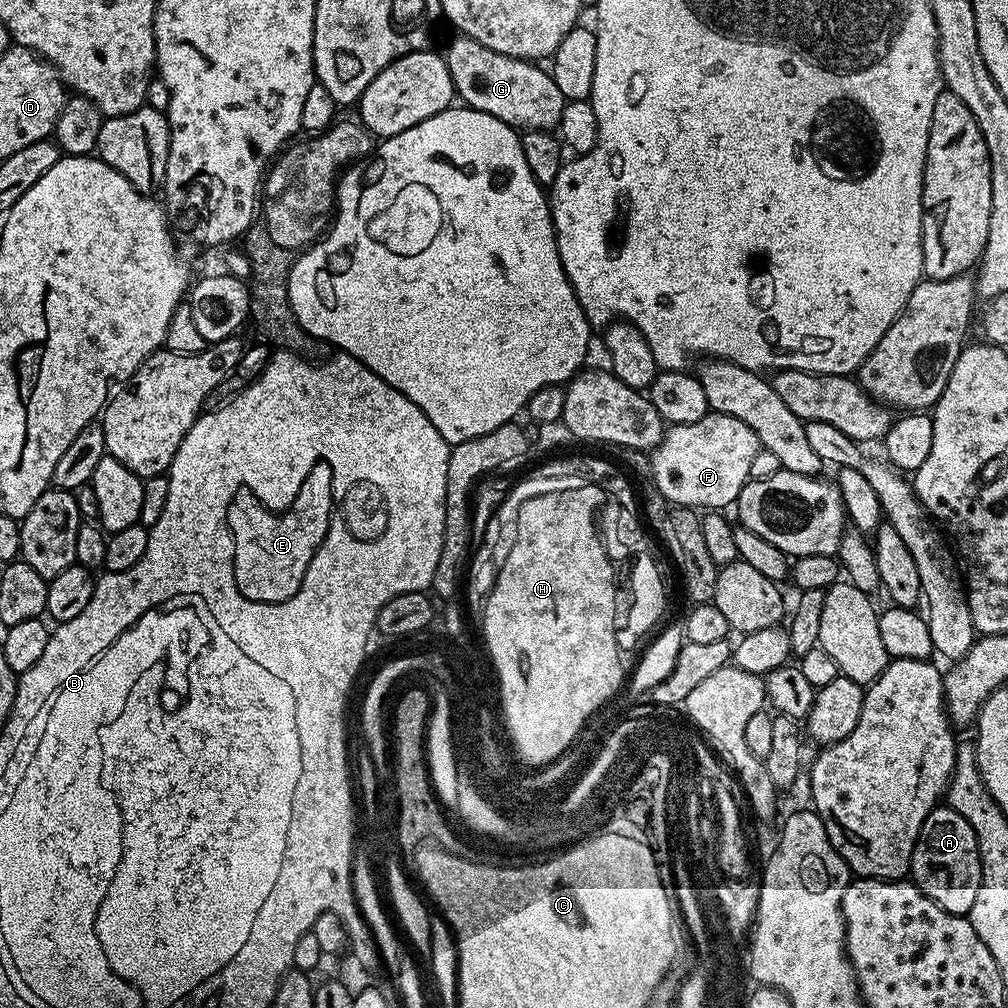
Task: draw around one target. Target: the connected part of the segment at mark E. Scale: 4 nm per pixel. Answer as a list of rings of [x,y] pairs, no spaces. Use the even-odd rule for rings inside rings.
[[[324,461],[315,464],[295,502],[283,512],[270,511],[248,488],[236,491],[227,507],[227,524],[235,546],[234,574],[239,592],[263,604],[290,599],[301,588],[302,578],[325,540],[334,507],[333,471]]]

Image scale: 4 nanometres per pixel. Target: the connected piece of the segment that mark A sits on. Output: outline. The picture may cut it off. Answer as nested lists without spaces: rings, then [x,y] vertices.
[[[937,806],[922,822],[918,842],[912,851],[910,880],[942,910],[955,916],[968,916],[980,888],[982,866],[974,830],[966,818],[949,806]]]

